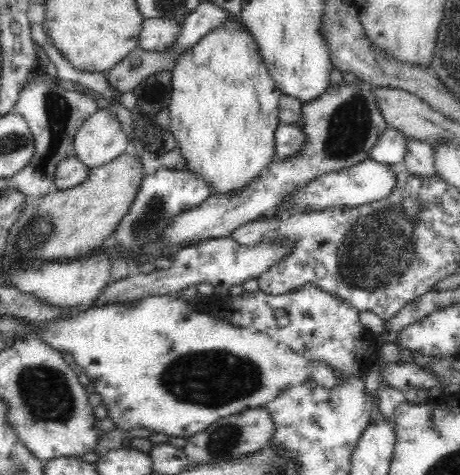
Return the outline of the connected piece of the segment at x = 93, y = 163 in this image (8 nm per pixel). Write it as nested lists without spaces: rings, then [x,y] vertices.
[[[99,108],[74,136],[75,156],[88,168],[104,166],[124,154],[128,142],[116,113]]]

